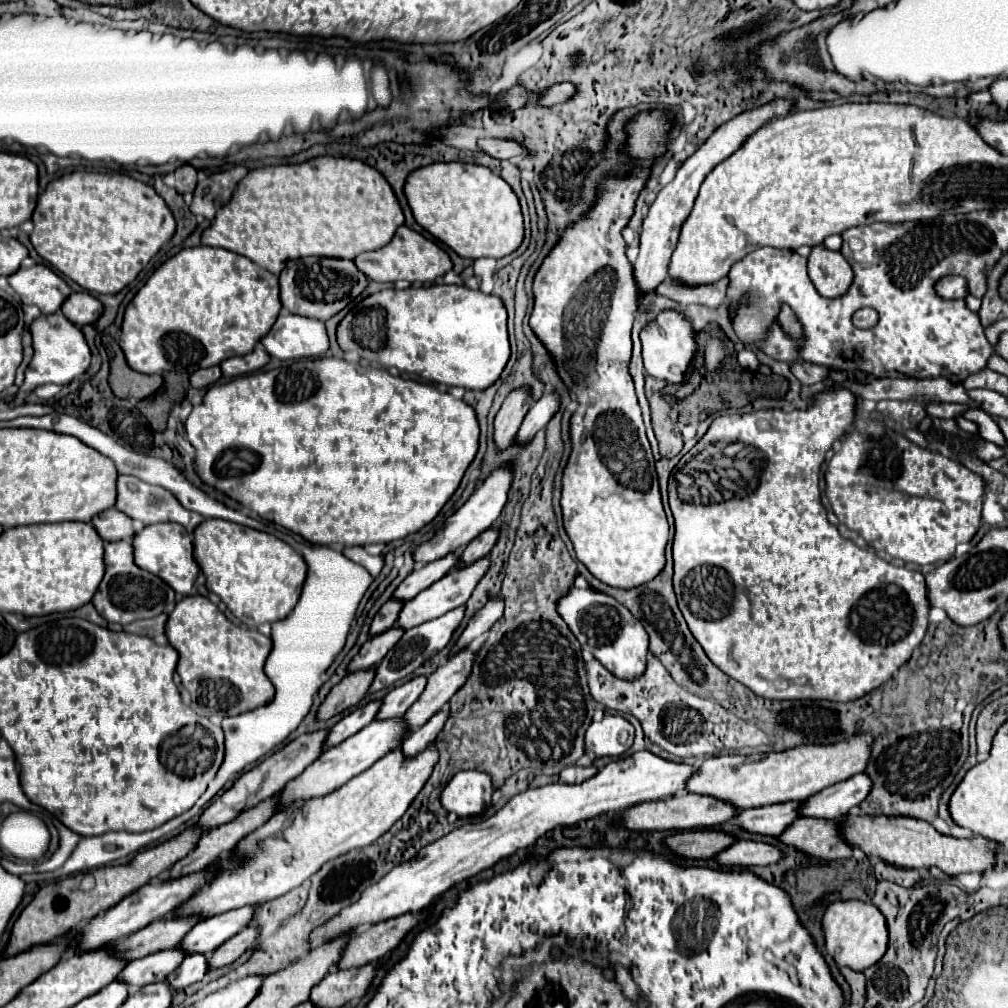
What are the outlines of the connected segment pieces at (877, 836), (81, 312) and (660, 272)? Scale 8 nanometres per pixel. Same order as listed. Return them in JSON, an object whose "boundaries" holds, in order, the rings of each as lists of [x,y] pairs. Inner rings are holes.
{"boundaries":[[[[847,814],[845,822],[841,824],[841,832],[845,840],[859,846],[867,856],[875,854],[883,862],[901,866],[901,868],[931,868],[939,866],[945,874],[957,876],[961,872],[983,872],[985,868],[997,862],[995,858],[995,844],[987,840],[963,840],[953,836],[939,834],[929,822],[913,820],[913,818],[861,818]]],[[[75,292],[73,296],[69,296],[69,300],[65,300],[61,312],[69,320],[73,320],[73,324],[85,326],[85,324],[95,324],[99,320],[99,316],[103,314],[103,304],[87,292]]],[[[775,100],[769,102],[757,110],[739,114],[737,118],[729,120],[727,124],[723,124],[721,128],[715,130],[715,134],[693,154],[689,156],[683,166],[677,170],[675,178],[657,194],[655,202],[649,208],[647,218],[643,220],[643,230],[641,230],[641,246],[639,246],[639,256],[637,262],[633,266],[633,276],[635,276],[635,284],[639,290],[639,296],[643,300],[647,300],[647,296],[655,296],[657,286],[665,282],[667,278],[667,270],[669,270],[669,262],[671,262],[671,254],[677,246],[677,238],[679,238],[679,230],[681,224],[685,222],[685,218],[689,216],[691,208],[693,208],[693,200],[699,192],[701,182],[705,180],[705,176],[725,158],[729,158],[743,142],[747,136],[751,136],[759,126],[763,126],[765,122],[773,120],[775,116],[785,116],[791,112],[791,102],[789,100]]]]}

